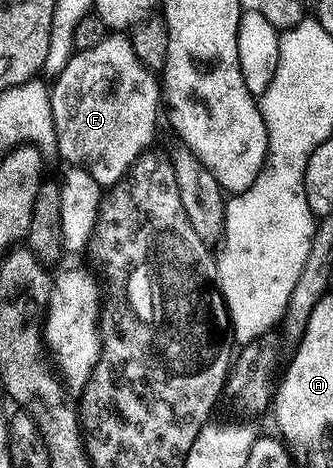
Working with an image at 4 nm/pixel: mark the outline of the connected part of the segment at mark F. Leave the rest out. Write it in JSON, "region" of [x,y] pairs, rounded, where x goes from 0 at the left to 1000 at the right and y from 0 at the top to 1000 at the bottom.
{"region":[[[327,73],[309,81],[306,90],[291,94],[285,103],[222,109],[216,122],[198,132],[162,179],[153,179],[150,229],[159,231],[162,282],[168,327],[174,335],[186,335],[198,353],[210,357],[243,359],[276,376],[306,402],[345,395],[366,378],[369,382],[390,370],[405,348],[444,321],[447,308],[465,291],[465,265],[471,261],[471,239],[483,235],[483,184],[468,165],[444,150],[417,126],[396,103],[396,94],[384,79],[357,73]]]}

